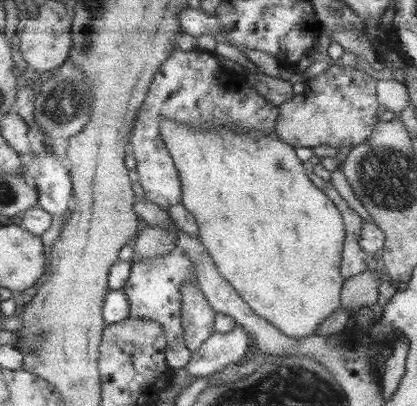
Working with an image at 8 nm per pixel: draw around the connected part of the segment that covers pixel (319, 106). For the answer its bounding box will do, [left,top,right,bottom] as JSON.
[275,66,378,148]

